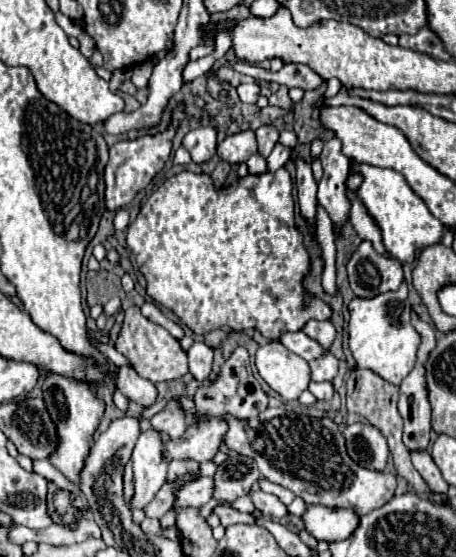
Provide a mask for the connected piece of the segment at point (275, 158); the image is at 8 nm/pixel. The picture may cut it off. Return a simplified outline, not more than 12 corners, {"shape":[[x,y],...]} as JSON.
{"shape":[[276,143],[268,155],[270,171],[280,167],[290,159],[292,149]]}

